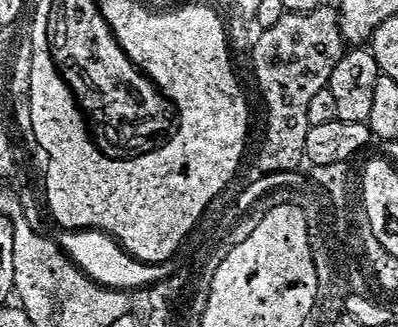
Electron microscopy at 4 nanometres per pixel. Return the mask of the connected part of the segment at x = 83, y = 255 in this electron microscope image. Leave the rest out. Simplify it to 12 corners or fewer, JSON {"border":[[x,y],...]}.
{"border":[[98,230],[56,241],[98,285],[135,290],[178,271],[177,257],[145,263]]}

